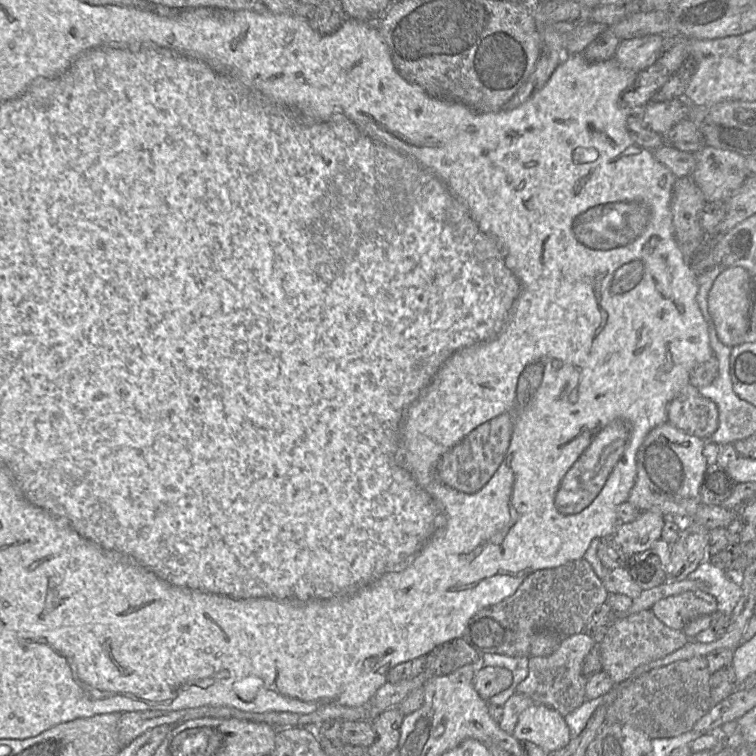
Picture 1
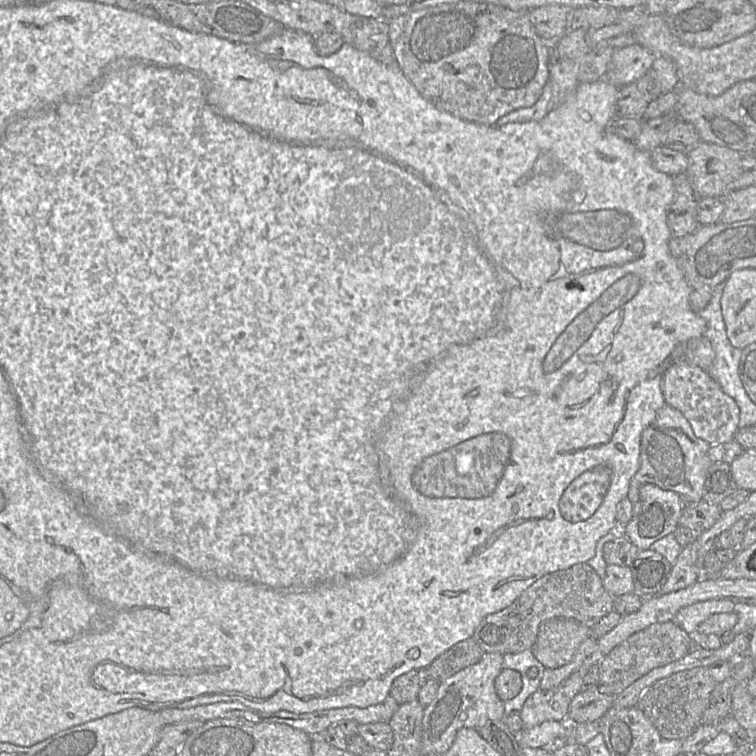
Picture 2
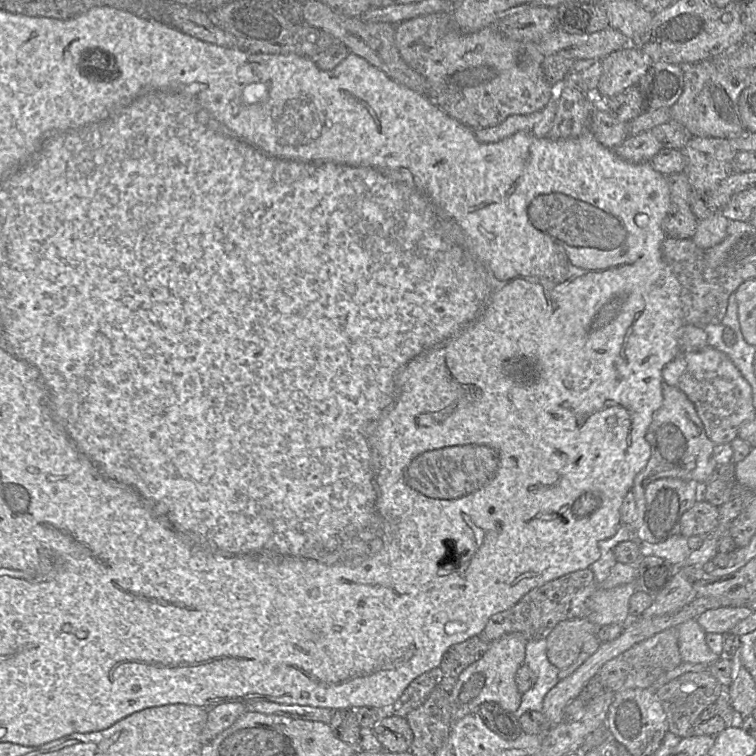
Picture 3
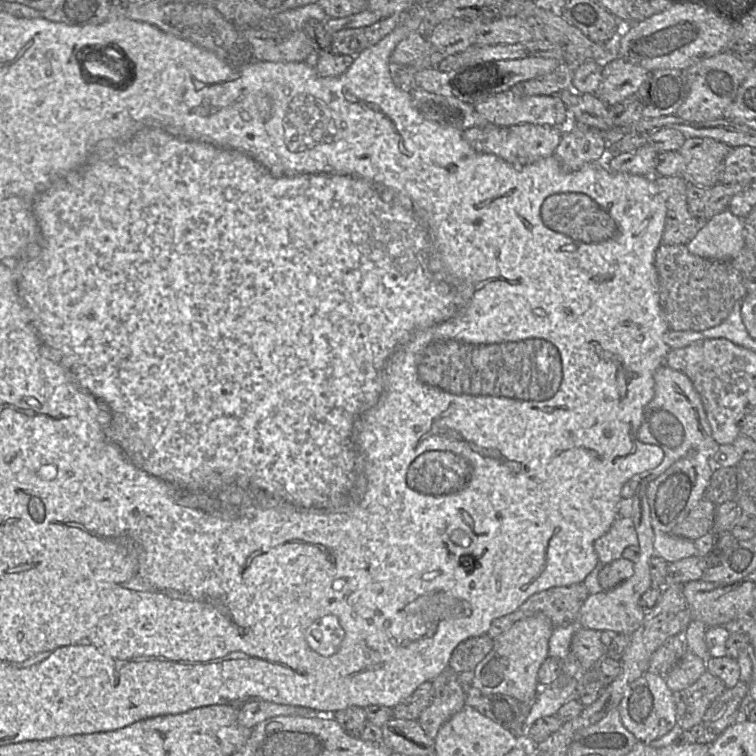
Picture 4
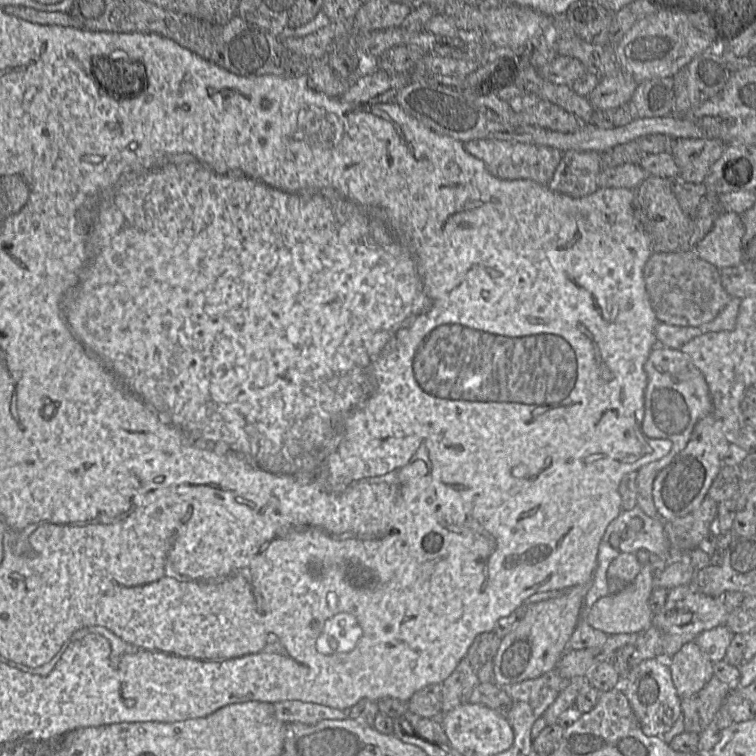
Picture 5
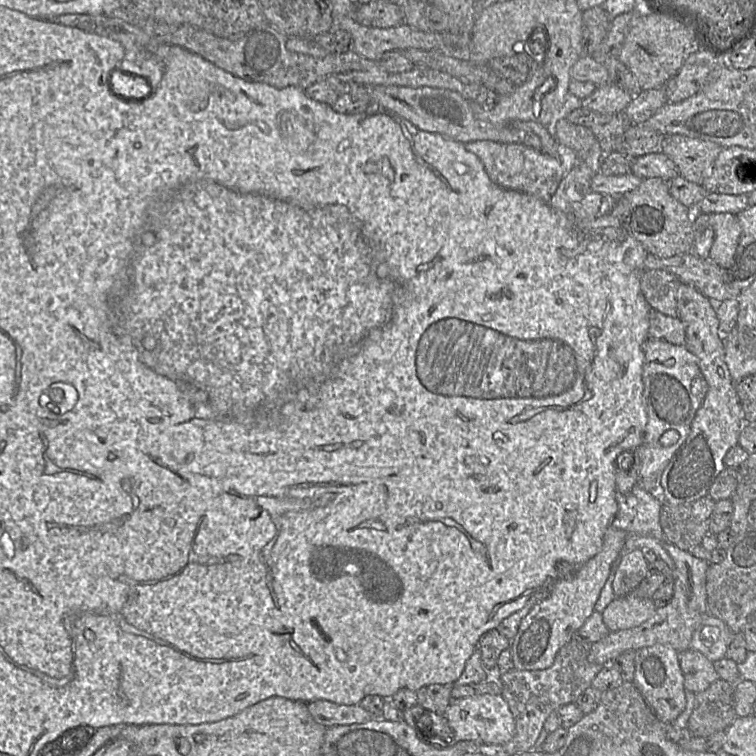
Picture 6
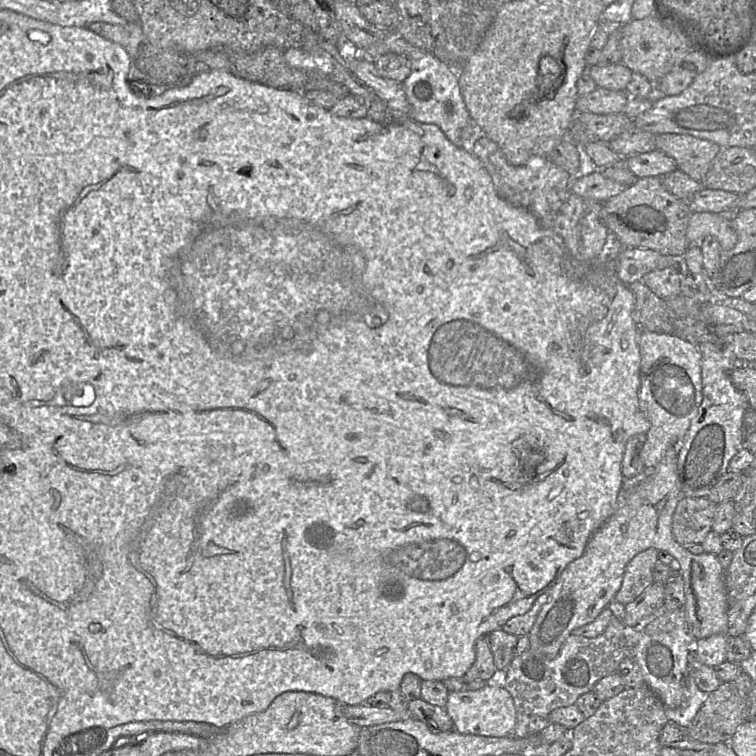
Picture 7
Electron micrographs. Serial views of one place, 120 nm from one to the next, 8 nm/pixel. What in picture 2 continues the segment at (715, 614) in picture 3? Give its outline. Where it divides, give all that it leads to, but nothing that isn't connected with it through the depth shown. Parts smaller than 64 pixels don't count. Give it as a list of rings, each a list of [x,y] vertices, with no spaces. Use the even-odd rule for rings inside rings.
[[[727,599],[698,602],[679,610],[672,622],[690,635],[697,632],[698,626],[711,615],[732,613],[734,606],[734,602]]]

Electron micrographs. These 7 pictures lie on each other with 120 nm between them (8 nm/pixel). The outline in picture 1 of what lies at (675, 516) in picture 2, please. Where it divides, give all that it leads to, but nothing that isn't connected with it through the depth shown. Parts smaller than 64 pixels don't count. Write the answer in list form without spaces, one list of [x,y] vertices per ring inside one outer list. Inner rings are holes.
[[[642,511],[634,521],[618,523],[613,539],[627,556],[633,556],[651,549],[661,538],[664,523],[659,512]]]

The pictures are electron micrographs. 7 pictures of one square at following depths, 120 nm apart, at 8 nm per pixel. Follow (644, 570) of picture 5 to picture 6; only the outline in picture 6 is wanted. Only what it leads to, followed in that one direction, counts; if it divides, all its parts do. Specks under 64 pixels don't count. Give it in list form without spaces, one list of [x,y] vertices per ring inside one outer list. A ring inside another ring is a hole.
[[[633,591],[612,600],[602,612],[602,618],[607,628],[615,632],[641,625],[655,612],[652,598],[640,597]]]

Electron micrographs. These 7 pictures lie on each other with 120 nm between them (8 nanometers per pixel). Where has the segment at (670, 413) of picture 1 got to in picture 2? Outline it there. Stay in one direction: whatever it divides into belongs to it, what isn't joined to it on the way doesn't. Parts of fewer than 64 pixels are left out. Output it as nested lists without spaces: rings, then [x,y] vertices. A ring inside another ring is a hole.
[[[685,360],[680,361],[665,371],[662,377],[662,392],[666,405],[683,414],[696,437],[707,441],[710,445],[724,445],[734,439],[739,429],[739,407],[733,398],[723,392],[707,371]]]

